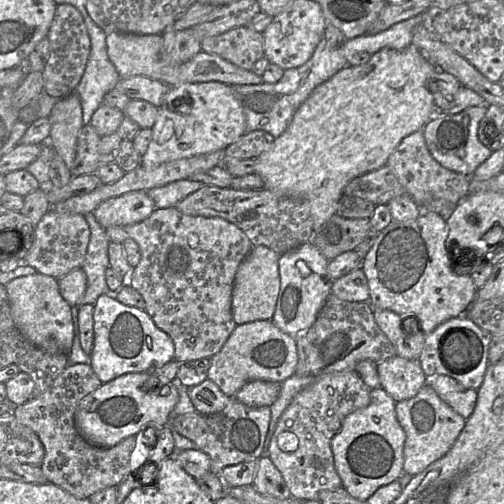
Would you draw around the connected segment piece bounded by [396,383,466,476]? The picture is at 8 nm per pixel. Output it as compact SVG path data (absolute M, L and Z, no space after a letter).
M428 383L413 398L396 402L396 416L406 434L403 473L412 476L445 456L466 424L466 419L447 405Z

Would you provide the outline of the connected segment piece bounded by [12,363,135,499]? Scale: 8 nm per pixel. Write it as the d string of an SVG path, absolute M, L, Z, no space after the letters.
M70 363L42 394L12 408L15 418L32 429L43 444L45 453L40 468L47 483L80 499L116 487L130 472L130 455L135 446L135 436L129 436L113 447L99 447L87 442L77 431L74 414L78 404L101 384L89 363Z

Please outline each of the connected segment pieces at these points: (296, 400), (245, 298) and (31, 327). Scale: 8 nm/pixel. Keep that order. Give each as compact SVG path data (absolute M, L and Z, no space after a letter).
M353 370L320 375L293 398L279 418L266 449L291 497L313 500L322 491L342 487L334 465L331 440L346 416L370 404L370 392L371 389Z
M253 246L240 263L234 278L231 304L232 317L237 325L272 319L280 291L280 256L266 246Z
M37 272L13 279L5 288L12 319L22 336L43 350L68 355L73 344L73 321L71 306L60 294L58 279Z

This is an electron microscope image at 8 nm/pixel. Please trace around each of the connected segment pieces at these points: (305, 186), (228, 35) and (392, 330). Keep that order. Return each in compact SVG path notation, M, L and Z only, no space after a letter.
M413 45L404 50L382 49L361 66L346 66L317 86L294 113L287 129L271 146L255 158L255 173L272 193L300 198L310 205L314 231L337 214L338 203L347 184L358 176L387 165L389 156L402 140L422 129L433 118L435 105L427 82L438 70Z
M246 26L235 27L223 34L203 38L201 50L219 56L239 70L250 72L265 56L264 37Z
M374 309L374 318L396 349L396 355L419 361L425 344L425 334L418 330L412 317L402 318L390 310Z

